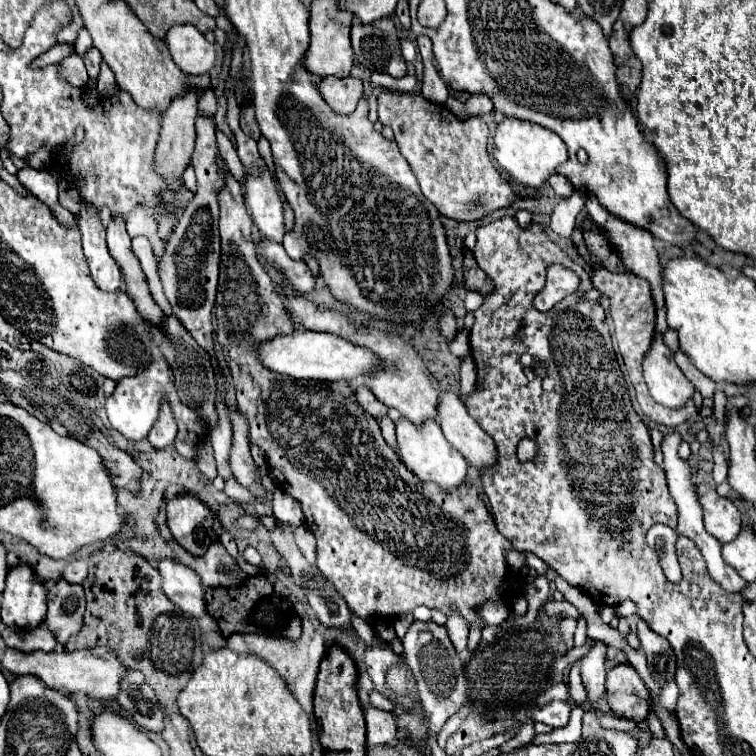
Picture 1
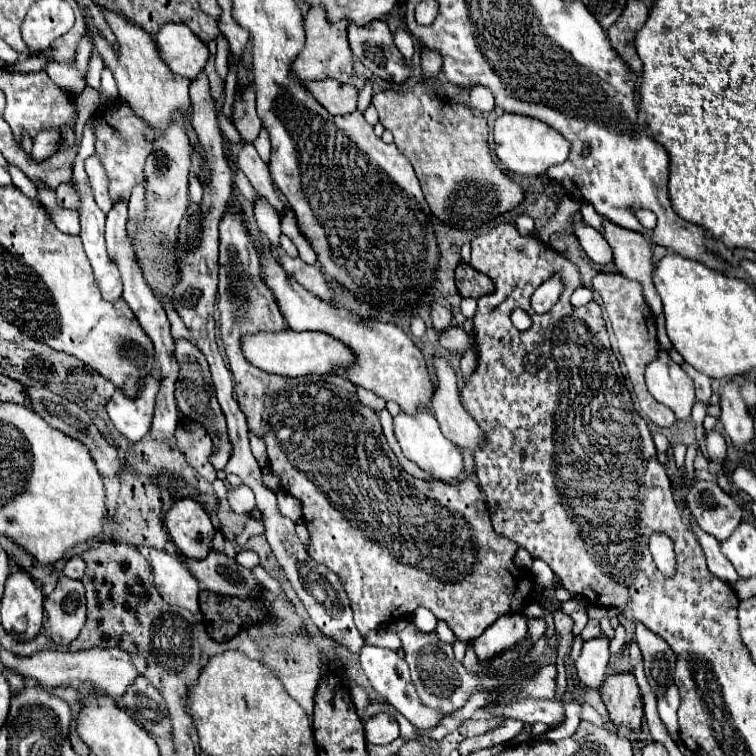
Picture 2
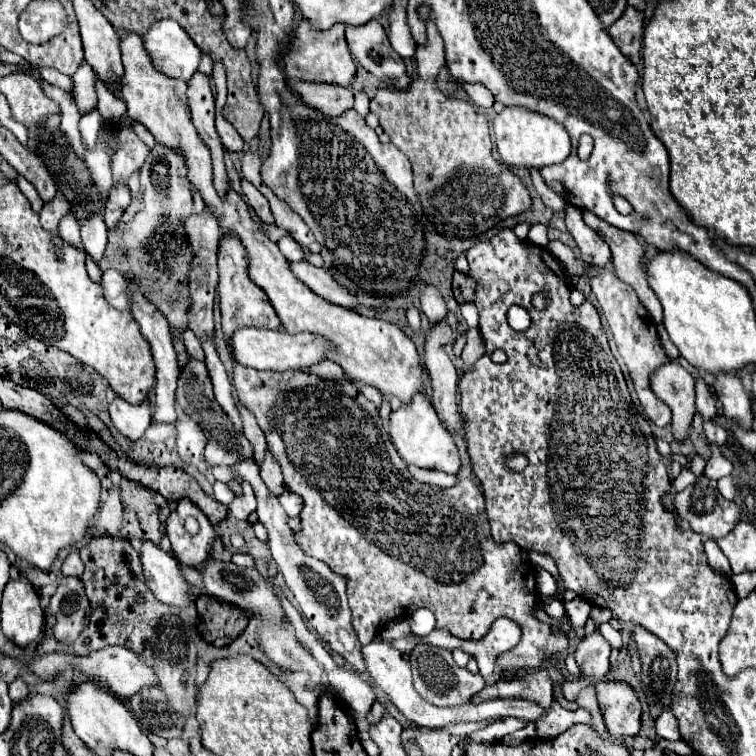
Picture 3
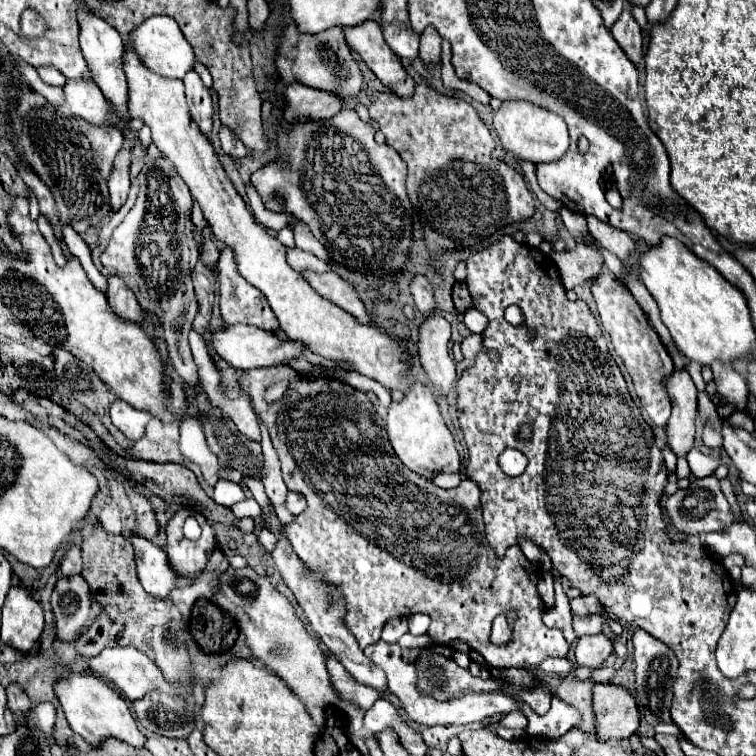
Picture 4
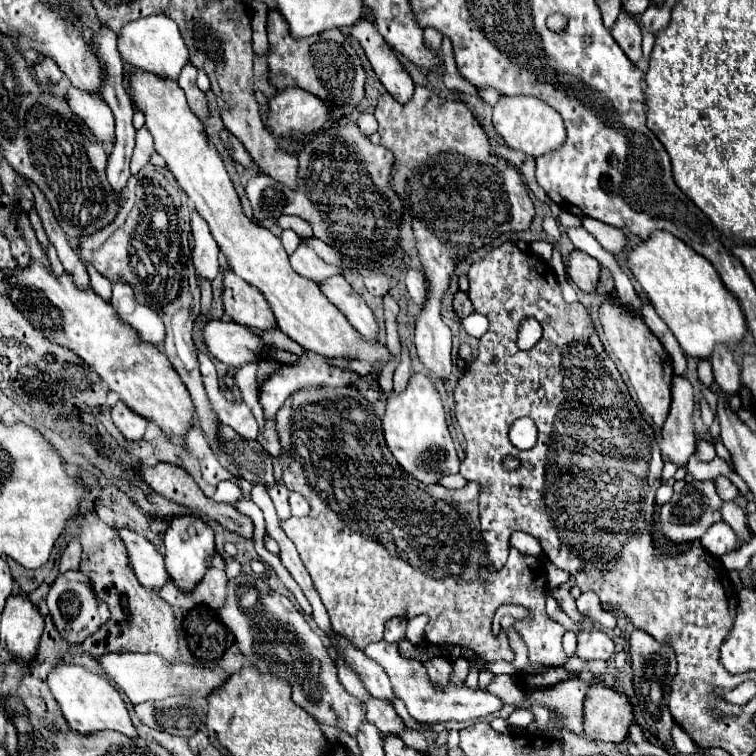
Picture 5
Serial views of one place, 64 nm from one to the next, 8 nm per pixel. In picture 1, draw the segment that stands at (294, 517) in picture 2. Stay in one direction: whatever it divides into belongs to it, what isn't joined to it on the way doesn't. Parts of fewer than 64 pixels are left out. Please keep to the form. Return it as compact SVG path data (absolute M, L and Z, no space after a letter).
M276 490L274 492L274 516L280 520L280 522L286 522L286 524L292 524L292 526L298 527L304 523L304 515L301 505L288 494L284 494L282 490Z

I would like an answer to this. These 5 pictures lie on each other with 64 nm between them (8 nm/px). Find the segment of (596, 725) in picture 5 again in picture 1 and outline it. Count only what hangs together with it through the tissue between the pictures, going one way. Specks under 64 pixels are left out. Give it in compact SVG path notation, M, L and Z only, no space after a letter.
M630 662L616 664L606 678L606 700L610 708L624 718L646 720L650 712L650 690L630 666Z

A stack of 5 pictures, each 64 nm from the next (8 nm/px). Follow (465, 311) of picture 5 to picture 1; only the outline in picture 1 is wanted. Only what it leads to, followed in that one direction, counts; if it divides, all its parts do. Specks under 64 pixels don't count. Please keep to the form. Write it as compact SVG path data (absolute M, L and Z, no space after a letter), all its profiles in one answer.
M466 250L466 254L464 254L464 286L468 290L476 290L482 294L492 290L488 276L476 266L476 258L472 256L472 250Z

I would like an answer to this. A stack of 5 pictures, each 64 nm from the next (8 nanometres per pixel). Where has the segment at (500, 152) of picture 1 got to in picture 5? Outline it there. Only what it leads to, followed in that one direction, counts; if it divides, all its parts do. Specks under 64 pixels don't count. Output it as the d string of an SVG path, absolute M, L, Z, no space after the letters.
M500 96L498 104L494 106L492 124L504 138L506 146L534 158L556 152L566 142L566 126L562 122L562 116L532 96Z

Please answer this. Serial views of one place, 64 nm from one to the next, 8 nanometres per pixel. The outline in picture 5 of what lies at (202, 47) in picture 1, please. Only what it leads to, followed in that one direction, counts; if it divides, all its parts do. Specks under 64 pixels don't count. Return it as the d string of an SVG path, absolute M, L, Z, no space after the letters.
M164 14L140 18L140 20L132 22L130 26L124 26L122 34L118 36L118 50L126 64L136 66L140 70L148 70L158 76L162 74L172 80L176 80L180 76L182 68L190 62L190 52L180 36L176 22Z

